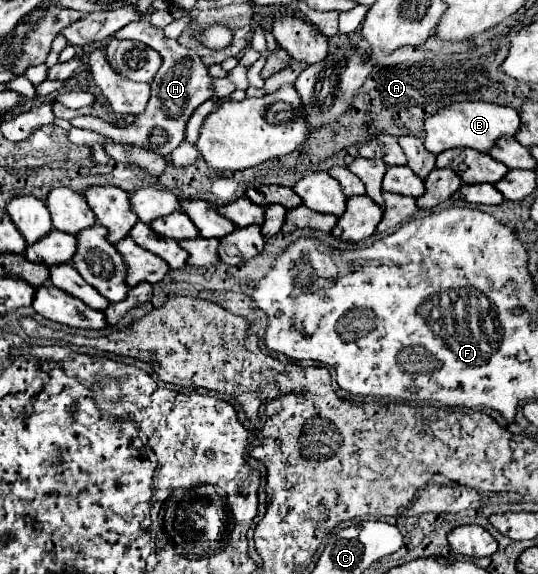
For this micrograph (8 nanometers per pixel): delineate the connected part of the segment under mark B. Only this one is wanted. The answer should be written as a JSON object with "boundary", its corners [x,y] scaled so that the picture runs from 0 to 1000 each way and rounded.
{"boundary":[[[861,176],[835,183],[823,197],[809,197],[790,211],[790,260],[805,270],[816,270],[827,260],[872,256],[894,267],[909,267],[916,249],[931,239],[957,235],[965,228],[965,197],[950,186],[931,186],[901,176]]]}

